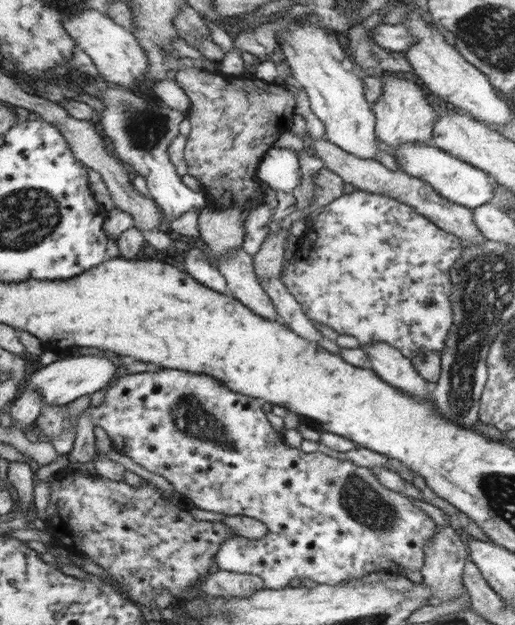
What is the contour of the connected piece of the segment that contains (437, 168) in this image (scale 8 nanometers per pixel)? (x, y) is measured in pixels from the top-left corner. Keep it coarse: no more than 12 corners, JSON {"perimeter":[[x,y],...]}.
{"perimeter":[[404,144],[396,162],[447,201],[489,204],[484,170],[429,144]]}

